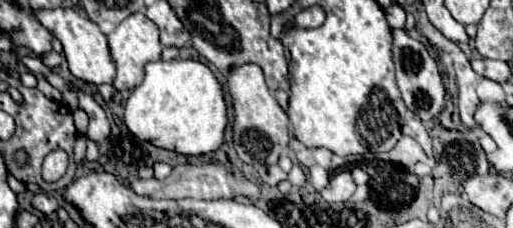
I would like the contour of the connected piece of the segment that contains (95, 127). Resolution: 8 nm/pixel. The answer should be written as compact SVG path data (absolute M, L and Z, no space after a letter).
M79 93L79 107L89 115L89 129L87 129L87 139L95 141L95 143L103 143L109 133L111 133L111 127L109 127L109 121L107 121L107 115L103 111L103 107L89 95Z

